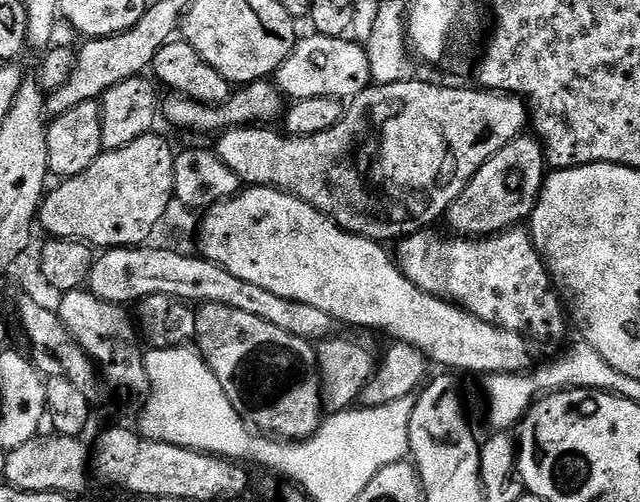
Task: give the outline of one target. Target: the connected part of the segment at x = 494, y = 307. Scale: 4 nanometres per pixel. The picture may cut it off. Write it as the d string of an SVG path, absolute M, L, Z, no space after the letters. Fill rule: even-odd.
M512 228L501 234L493 234L490 238L472 240L462 236L442 238L434 234L434 229L420 230L418 234L408 234L398 239L393 250L393 257L399 270L417 288L435 298L458 304L468 314L487 322L502 330L511 331L516 335L536 338L539 342L559 342L569 330L569 322L565 317L565 307L553 285L553 279L547 265L540 258L535 241L530 233L523 228Z

